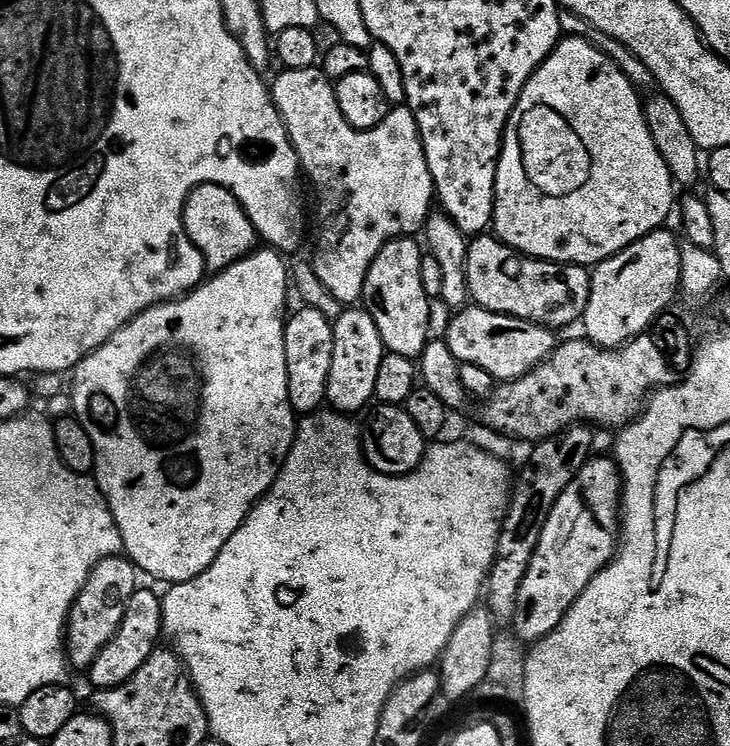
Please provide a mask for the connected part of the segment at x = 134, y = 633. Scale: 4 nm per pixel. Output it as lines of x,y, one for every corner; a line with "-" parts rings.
144,586
137,587
130,602
124,605
124,617
118,630
98,654
98,658
94,658
91,668
87,669
86,676
93,684
93,689
117,688
119,684
125,684
134,674
138,674
146,658
150,658
150,654
157,651
159,644
156,643
162,640
163,626
161,597
155,596

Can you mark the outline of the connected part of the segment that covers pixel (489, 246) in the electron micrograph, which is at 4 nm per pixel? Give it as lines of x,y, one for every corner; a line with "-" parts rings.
481,234
468,246
468,295
471,303
503,316
561,330
583,317
591,285
592,278
587,267
525,256
492,234

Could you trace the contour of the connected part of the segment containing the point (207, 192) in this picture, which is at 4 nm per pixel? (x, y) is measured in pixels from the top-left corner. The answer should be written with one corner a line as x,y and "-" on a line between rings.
214,183
199,184
187,196
183,206
183,226
202,254
205,267
214,274
251,253
259,241
255,226
238,200
225,187

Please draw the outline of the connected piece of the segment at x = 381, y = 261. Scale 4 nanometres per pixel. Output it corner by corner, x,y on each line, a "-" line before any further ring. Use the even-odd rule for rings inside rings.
412,238
391,240
374,258
364,279
362,307
374,318
385,349
416,360
428,345
432,328
433,301
422,286
422,262
425,253

